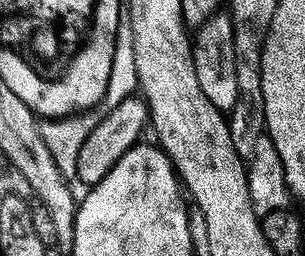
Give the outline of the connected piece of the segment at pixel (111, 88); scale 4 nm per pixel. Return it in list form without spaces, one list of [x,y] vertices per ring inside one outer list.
[[[124,30],[119,33],[114,62],[111,66],[110,82],[108,83],[106,94],[100,99],[99,104],[95,108],[81,112],[75,116],[52,118],[40,124],[42,142],[46,142],[46,146],[54,158],[61,176],[65,178],[75,177],[76,167],[78,166],[78,153],[82,150],[82,142],[86,142],[86,138],[90,138],[90,130],[94,130],[94,126],[98,126],[98,122],[105,114],[110,110],[114,110],[114,106],[118,106],[118,102],[122,102],[127,96],[133,95],[137,91],[137,88],[132,33],[131,31]]]

